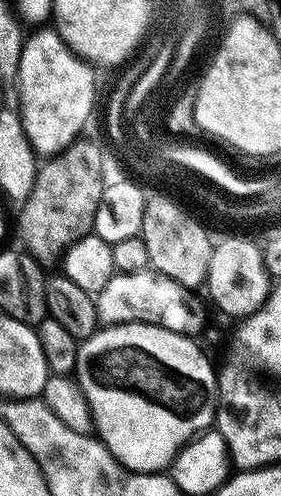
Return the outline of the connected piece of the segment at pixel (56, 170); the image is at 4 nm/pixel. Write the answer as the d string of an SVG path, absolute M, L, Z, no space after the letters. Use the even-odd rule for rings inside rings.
M71 145L59 154L46 157L38 165L31 192L20 203L17 230L21 233L21 246L40 264L53 262L56 258L58 261L69 247L93 229L103 179L89 163L88 148L81 145Z

